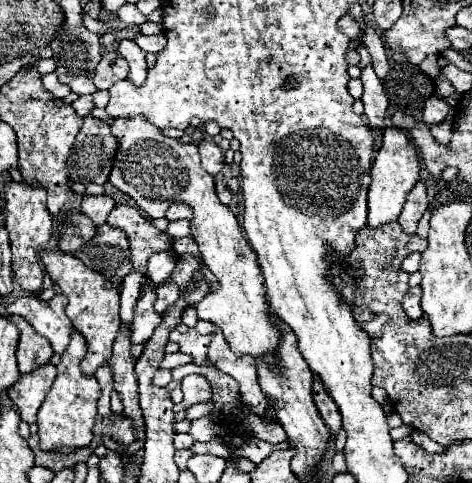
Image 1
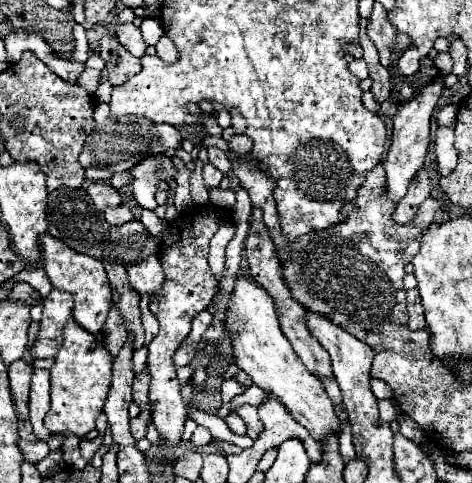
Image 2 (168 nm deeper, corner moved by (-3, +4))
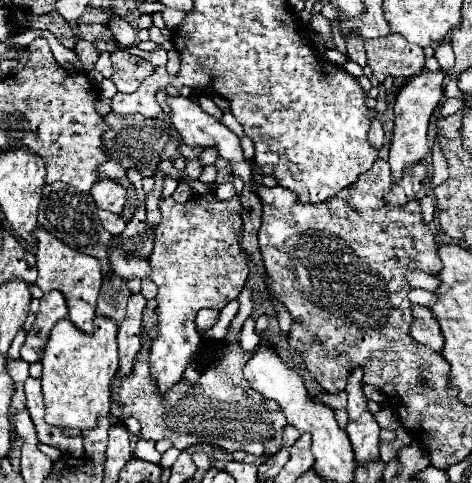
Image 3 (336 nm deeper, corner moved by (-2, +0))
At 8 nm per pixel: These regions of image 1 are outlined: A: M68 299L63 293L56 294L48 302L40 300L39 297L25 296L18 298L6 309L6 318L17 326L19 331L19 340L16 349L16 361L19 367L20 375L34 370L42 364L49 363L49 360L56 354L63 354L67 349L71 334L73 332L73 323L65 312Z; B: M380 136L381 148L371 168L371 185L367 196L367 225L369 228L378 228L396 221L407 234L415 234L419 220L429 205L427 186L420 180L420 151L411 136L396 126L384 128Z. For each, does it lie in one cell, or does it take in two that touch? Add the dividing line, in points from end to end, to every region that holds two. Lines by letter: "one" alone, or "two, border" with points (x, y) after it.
A: two, border (7, 314), (19, 314), (48, 342), (54, 352)
B: two, border (420, 180), (407, 193), (398, 218), (395, 220)

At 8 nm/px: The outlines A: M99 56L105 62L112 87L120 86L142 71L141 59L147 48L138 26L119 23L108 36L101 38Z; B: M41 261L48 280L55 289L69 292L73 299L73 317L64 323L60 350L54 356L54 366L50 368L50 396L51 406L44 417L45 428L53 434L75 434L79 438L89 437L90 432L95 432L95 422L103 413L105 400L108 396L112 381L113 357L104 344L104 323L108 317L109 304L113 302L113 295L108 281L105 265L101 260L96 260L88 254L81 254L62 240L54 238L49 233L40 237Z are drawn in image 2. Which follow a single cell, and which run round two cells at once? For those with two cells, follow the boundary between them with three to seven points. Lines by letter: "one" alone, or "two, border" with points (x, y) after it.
A: two, border (113, 32), (114, 36), (132, 54), (141, 58)
B: two, border (72, 318), (94, 335), (102, 334)

